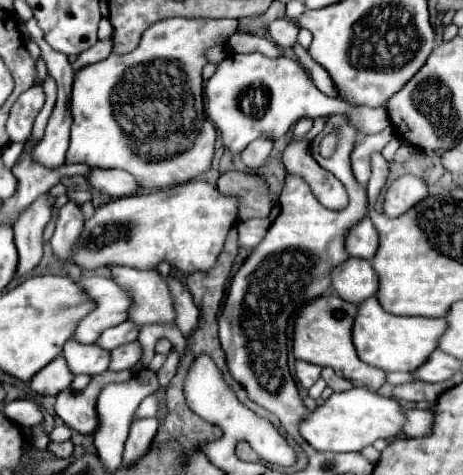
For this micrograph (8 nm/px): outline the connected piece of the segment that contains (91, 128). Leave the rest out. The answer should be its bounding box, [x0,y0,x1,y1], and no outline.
[65,19,239,189]

